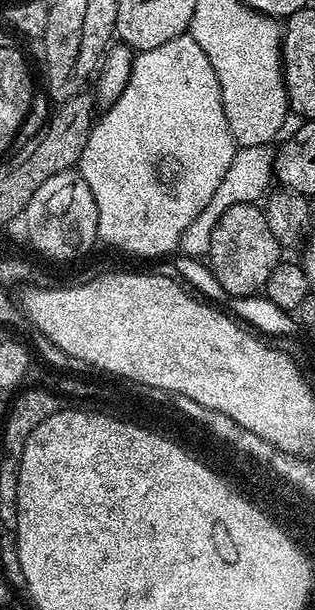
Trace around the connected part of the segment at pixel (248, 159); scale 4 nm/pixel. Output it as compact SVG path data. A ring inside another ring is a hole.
M269 145L242 147L237 150L231 161L231 169L227 169L227 177L223 177L219 189L213 194L211 201L203 209L203 213L199 213L199 217L195 217L195 221L191 221L191 225L185 231L185 236L181 238L180 246L183 248L184 254L196 257L208 256L211 249L211 233L215 233L215 225L219 225L219 217L223 217L223 213L227 213L227 209L231 209L231 205L256 204L270 190L269 182L272 184L275 179L274 158L274 148Z

